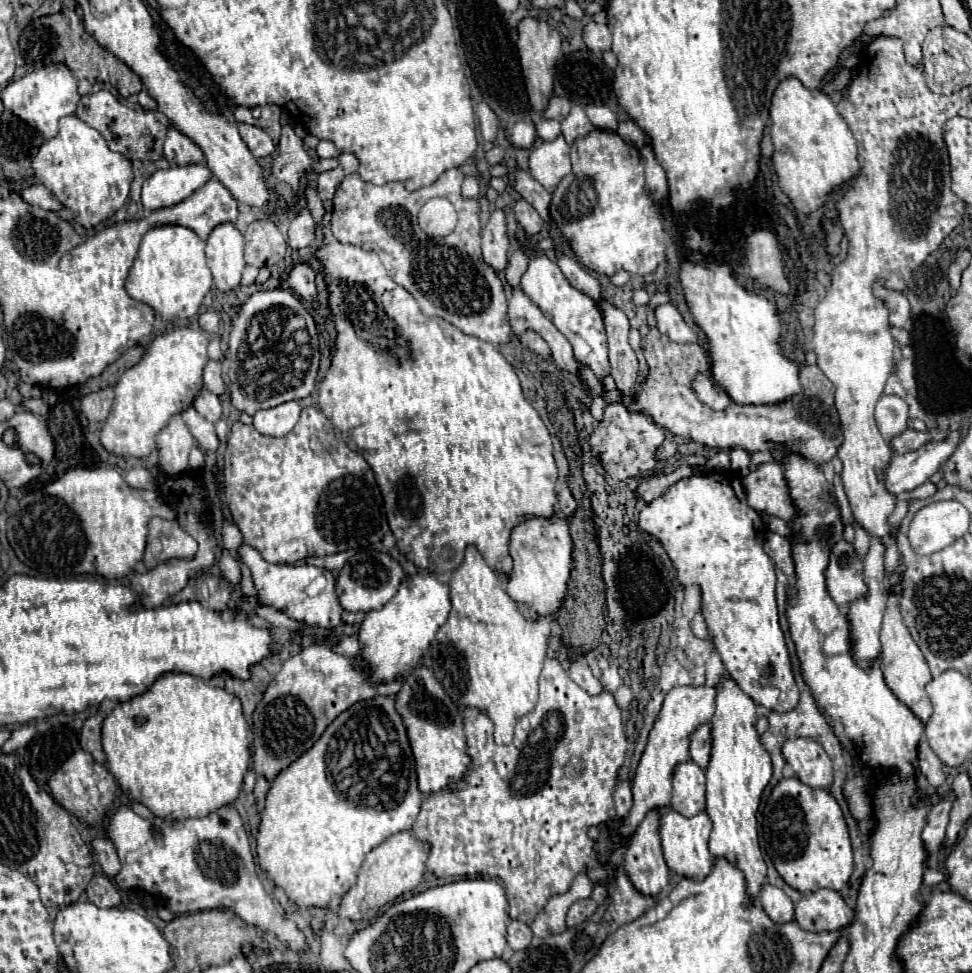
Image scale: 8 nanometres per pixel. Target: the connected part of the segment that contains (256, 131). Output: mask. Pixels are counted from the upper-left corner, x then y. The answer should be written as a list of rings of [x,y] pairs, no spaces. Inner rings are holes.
[[[238,124],[238,132],[240,132],[242,140],[246,142],[246,146],[250,148],[250,152],[252,152],[256,158],[274,154],[276,146],[272,144],[270,136],[268,136],[262,128],[252,126],[252,124]]]

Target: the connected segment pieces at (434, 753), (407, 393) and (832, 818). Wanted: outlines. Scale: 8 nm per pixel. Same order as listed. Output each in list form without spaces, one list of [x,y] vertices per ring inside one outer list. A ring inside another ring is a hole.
[[[420,666],[404,678],[402,692],[396,694],[398,712],[406,720],[406,730],[410,732],[410,744],[414,748],[418,786],[422,794],[440,792],[446,786],[460,782],[468,772],[472,758],[468,756],[468,742],[464,734],[462,714],[450,696],[442,690],[432,670]]]
[[[326,212],[322,222],[314,226],[314,234],[322,242],[320,248],[316,250],[316,258],[320,260],[322,270],[324,270],[324,280],[326,280],[326,288],[328,288],[328,308],[332,312],[332,320],[334,320],[334,328],[336,328],[332,366],[318,386],[318,406],[326,414],[326,418],[342,432],[342,438],[346,440],[346,444],[350,448],[354,448],[358,454],[362,454],[364,460],[372,466],[372,470],[376,474],[376,482],[382,490],[388,524],[390,524],[392,534],[398,540],[400,552],[404,552],[406,558],[412,560],[418,568],[434,572],[434,574],[444,574],[444,572],[456,570],[462,564],[464,548],[468,544],[472,544],[480,550],[482,558],[490,564],[490,568],[494,568],[498,572],[510,572],[504,576],[504,588],[514,600],[518,600],[524,606],[530,606],[536,614],[548,614],[552,610],[558,610],[558,606],[564,600],[566,584],[570,578],[572,538],[570,538],[566,520],[558,520],[556,516],[552,516],[554,504],[556,504],[554,484],[558,478],[558,470],[556,470],[556,464],[552,458],[552,440],[550,440],[550,432],[544,426],[544,422],[540,420],[538,412],[524,398],[514,368],[500,354],[498,348],[500,344],[490,344],[490,342],[478,340],[474,336],[460,332],[456,326],[452,326],[450,322],[446,322],[438,316],[422,314],[414,296],[386,274],[376,252],[366,250],[366,248],[356,246],[356,244],[340,244],[334,238],[334,234],[330,230],[330,212]]]
[[[786,778],[772,790],[762,816],[764,816],[762,822],[764,838],[770,848],[766,852],[772,858],[774,868],[790,888],[798,892],[816,892],[818,888],[830,888],[840,892],[848,884],[848,878],[852,874],[852,848],[850,848],[848,828],[838,802],[830,796],[828,790],[810,788],[802,784],[798,778]]]

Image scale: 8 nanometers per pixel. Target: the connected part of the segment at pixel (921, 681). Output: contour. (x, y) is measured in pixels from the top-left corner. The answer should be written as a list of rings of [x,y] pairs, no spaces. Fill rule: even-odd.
[[[892,592],[888,594],[888,610],[886,610],[886,616],[882,622],[880,640],[882,640],[882,672],[884,672],[886,686],[892,690],[892,694],[902,704],[906,704],[914,712],[914,716],[922,724],[928,724],[928,720],[932,716],[932,704],[930,704],[930,698],[928,698],[924,686],[930,682],[932,676],[930,676],[930,670],[926,668],[926,660],[924,660],[920,648],[914,644],[908,628],[902,624],[898,596]]]

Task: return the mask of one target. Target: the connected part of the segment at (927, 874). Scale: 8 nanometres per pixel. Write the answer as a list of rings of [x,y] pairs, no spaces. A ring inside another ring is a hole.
[[[926,869],[923,875],[924,886],[934,886],[945,881],[945,874],[938,870]]]

